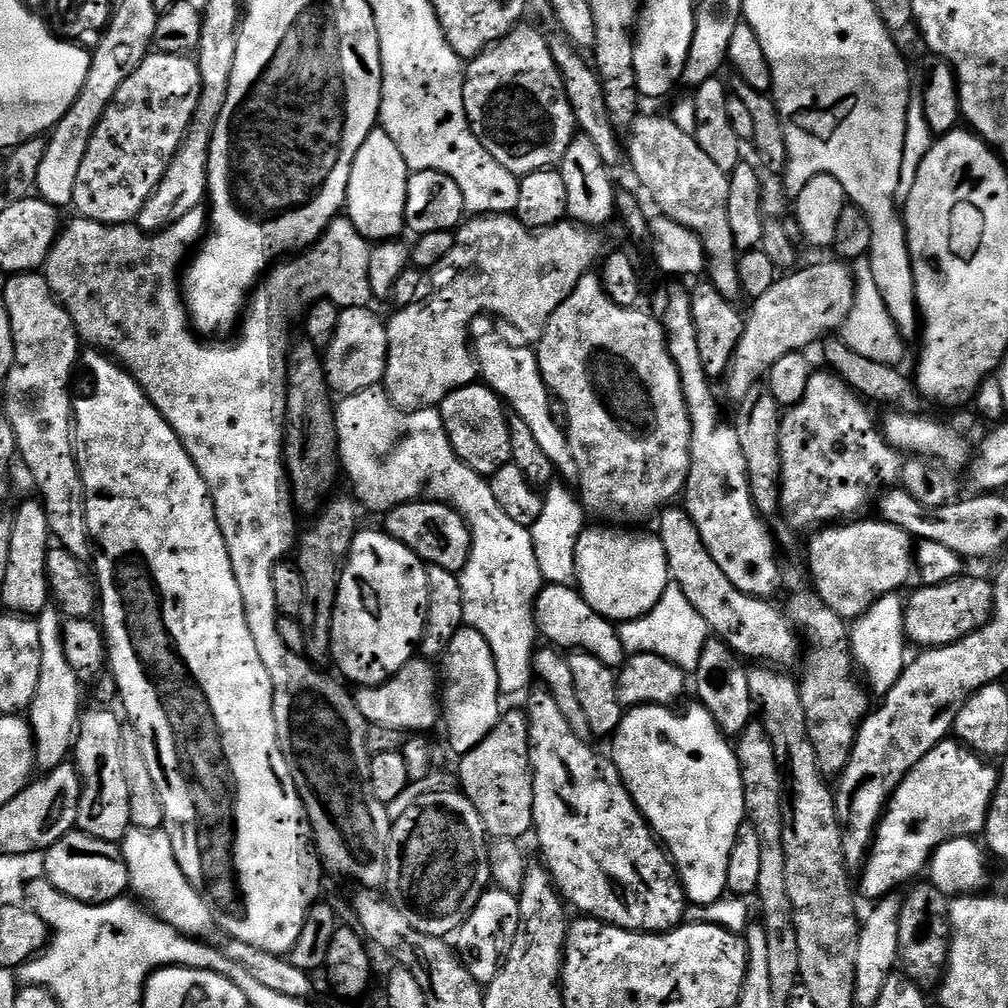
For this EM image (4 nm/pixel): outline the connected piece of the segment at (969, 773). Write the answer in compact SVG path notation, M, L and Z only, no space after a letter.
M955 738L934 745L892 791L859 873L861 882L870 891L880 892L876 894L895 893L899 884L915 881L919 877L916 875L927 869L933 850L942 842L959 836L979 837L988 821L998 783L997 769L988 764L980 753Z

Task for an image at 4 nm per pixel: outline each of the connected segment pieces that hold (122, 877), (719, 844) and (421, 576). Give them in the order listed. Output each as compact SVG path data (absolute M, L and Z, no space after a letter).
M73 830L67 832L58 842L54 842L54 846L46 849L42 859L45 872L43 875L48 883L53 884L62 895L79 903L89 906L109 905L119 901L124 891L129 891L127 864L119 843Z
M658 704L627 709L618 730L611 737L610 759L624 779L632 801L676 865L676 874L684 885L685 897L691 903L693 900L693 905L696 906L715 904L725 895L730 850L734 850L734 838L746 820L742 774L733 745L705 708L693 706L681 716L672 711L676 710Z
M357 531L340 574L330 656L349 685L373 688L417 655L428 607L428 568L417 552L387 532L364 531Z

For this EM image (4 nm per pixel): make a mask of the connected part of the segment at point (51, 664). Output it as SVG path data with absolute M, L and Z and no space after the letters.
M43 608L34 618L38 626L38 642L42 666L38 674L38 690L34 690L34 702L28 707L27 717L32 724L32 737L36 743L36 768L41 773L53 772L58 765L69 759L82 715L80 708L81 680L76 677L74 666L66 658L62 646L62 630L65 617L59 608Z

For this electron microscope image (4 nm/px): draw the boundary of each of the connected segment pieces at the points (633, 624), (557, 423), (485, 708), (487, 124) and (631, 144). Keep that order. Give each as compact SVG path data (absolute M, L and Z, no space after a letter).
M675 586L666 589L659 602L646 615L637 620L623 621L619 630L624 647L629 653L658 654L689 674L695 673L698 658L702 658L702 646L710 639L710 629L702 614L698 614L698 610L690 606L690 598L686 598L686 594L682 594L682 590Z
M480 336L474 340L474 355L483 383L504 401L519 420L530 426L534 438L542 445L546 458L550 458L553 469L559 475L561 472L565 481L579 481L578 462L574 462L574 450L570 450L568 433L562 427L561 421L550 412L552 396L540 373L540 363L535 351L531 347L523 348L520 344L507 344L496 336Z
M467 626L460 628L458 634L451 639L450 646L447 647L446 652L442 657L444 663L444 672L442 668L442 678L446 680L446 690L441 695L441 715L446 715L446 732L448 734L448 744L456 756L461 756L468 753L478 746L478 742L482 740L493 729L500 719L502 711L502 693L498 686L497 667L494 666L493 651L490 650L489 643L478 630L469 628Z
M528 22L517 24L516 27L504 35L498 43L490 45L490 47L480 53L479 56L467 61L464 70L464 109L466 110L468 124L471 126L472 132L482 142L484 149L502 166L506 166L506 170L513 172L517 178L530 174L531 172L537 172L539 168L550 168L559 165L561 158L566 154L566 146L570 146L572 137L577 135L578 132L576 115L570 106L570 98L566 98L562 74L558 70L558 66L550 54L548 36L545 35L545 33L540 33L536 28L531 28L531 26L528 25Z
M637 115L630 125L632 137L626 140L626 160L632 163L632 168L636 171L636 176L640 179L640 184L656 199L656 204L661 213L676 220L690 229L698 239L704 243L704 250L707 259L710 261L710 272L712 276L710 282L722 295L729 298L736 298L741 295L740 279L736 269L738 259L738 249L734 234L730 234L730 182L729 173L717 166L706 155L706 150L698 146L695 135L686 130L678 130L678 126L667 115L664 116L644 116Z

